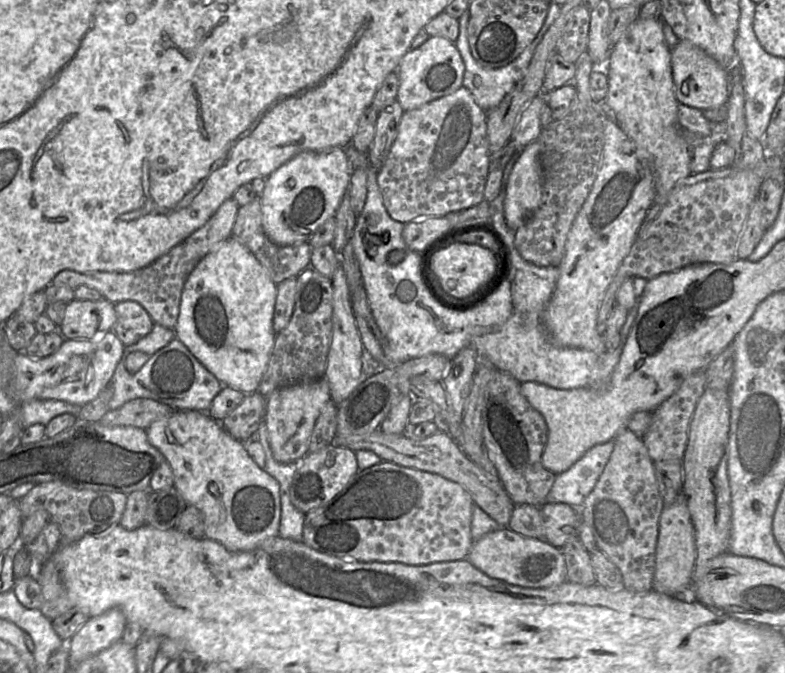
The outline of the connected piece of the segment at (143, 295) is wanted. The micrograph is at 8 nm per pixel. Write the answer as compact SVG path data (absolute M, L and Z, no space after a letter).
M233 197L225 200L200 228L156 261L143 268L131 272L62 270L53 278L51 284L66 285L72 289L86 285L96 289L104 299L112 303L135 301L148 312L154 323L174 329L187 277L204 256L231 237L238 208L239 206Z

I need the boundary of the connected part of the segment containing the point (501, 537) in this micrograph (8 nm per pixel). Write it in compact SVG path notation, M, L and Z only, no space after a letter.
M502 527L475 541L466 558L487 576L524 588L551 588L567 581L567 568L560 549L543 538L522 536Z

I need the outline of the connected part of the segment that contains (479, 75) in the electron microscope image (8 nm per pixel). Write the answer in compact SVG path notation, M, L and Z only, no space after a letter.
M551 2L549 4L548 13L544 20L544 23L535 39L523 50L523 52L514 61L512 61L506 66L496 69L482 67L477 63L477 61L473 58L471 54L467 38L467 26L470 17L469 9L465 10L462 16L458 19L459 34L455 45L462 57L465 67L463 86L470 91L476 103L486 113L493 110L497 105L499 105L499 103L504 99L504 97L510 91L512 91L516 84L518 84L525 77L537 46L542 41L544 35L546 34L550 26L559 17L560 10L561 5Z

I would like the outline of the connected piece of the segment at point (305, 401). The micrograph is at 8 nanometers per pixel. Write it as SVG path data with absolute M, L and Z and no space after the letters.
M325 378L280 387L267 397L264 422L268 430L272 455L277 462L300 462L308 453L315 423L329 401L332 401L330 387Z

